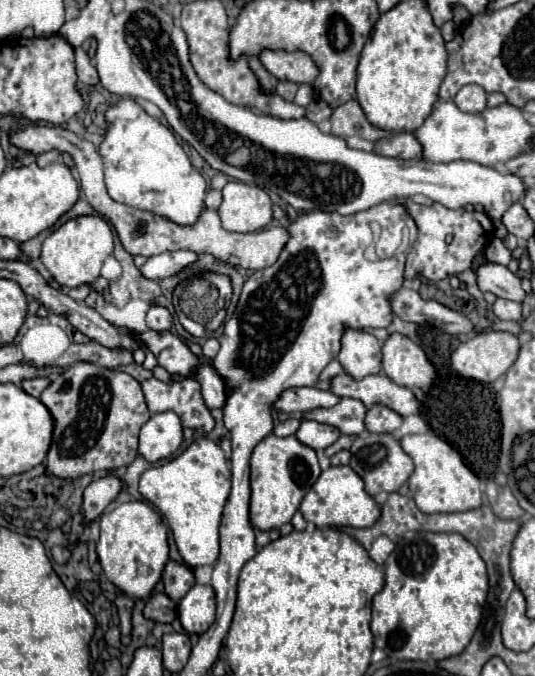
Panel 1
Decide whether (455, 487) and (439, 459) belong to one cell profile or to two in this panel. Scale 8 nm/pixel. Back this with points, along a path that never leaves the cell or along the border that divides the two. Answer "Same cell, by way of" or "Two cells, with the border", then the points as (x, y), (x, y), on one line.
Same cell, by way of (446, 467)

